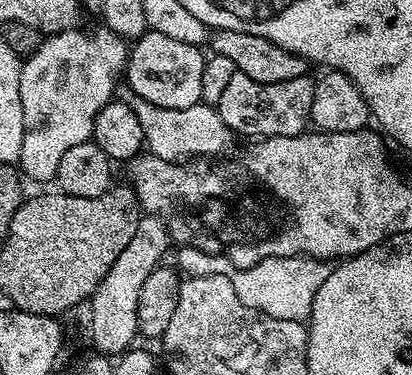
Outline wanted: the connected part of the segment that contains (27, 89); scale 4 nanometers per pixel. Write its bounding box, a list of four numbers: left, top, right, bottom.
[17,27,128,181]

